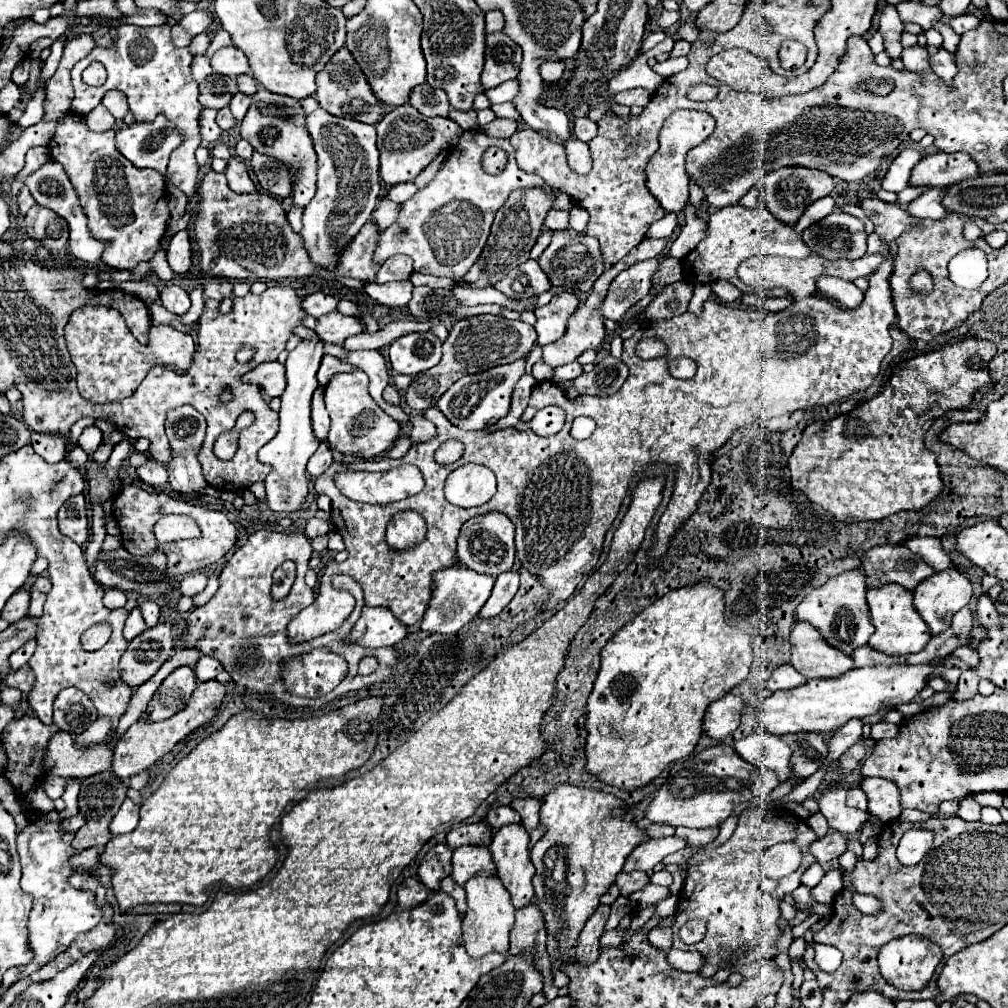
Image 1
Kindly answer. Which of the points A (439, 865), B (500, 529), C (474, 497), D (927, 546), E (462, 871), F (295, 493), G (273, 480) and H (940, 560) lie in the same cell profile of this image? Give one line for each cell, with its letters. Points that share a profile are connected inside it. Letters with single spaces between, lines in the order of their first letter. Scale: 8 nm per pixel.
A
B
C
D H
E
F G

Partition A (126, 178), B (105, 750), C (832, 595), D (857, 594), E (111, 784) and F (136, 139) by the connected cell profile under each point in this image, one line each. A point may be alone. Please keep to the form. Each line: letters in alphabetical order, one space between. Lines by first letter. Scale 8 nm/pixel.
A
B
C D
E
F

